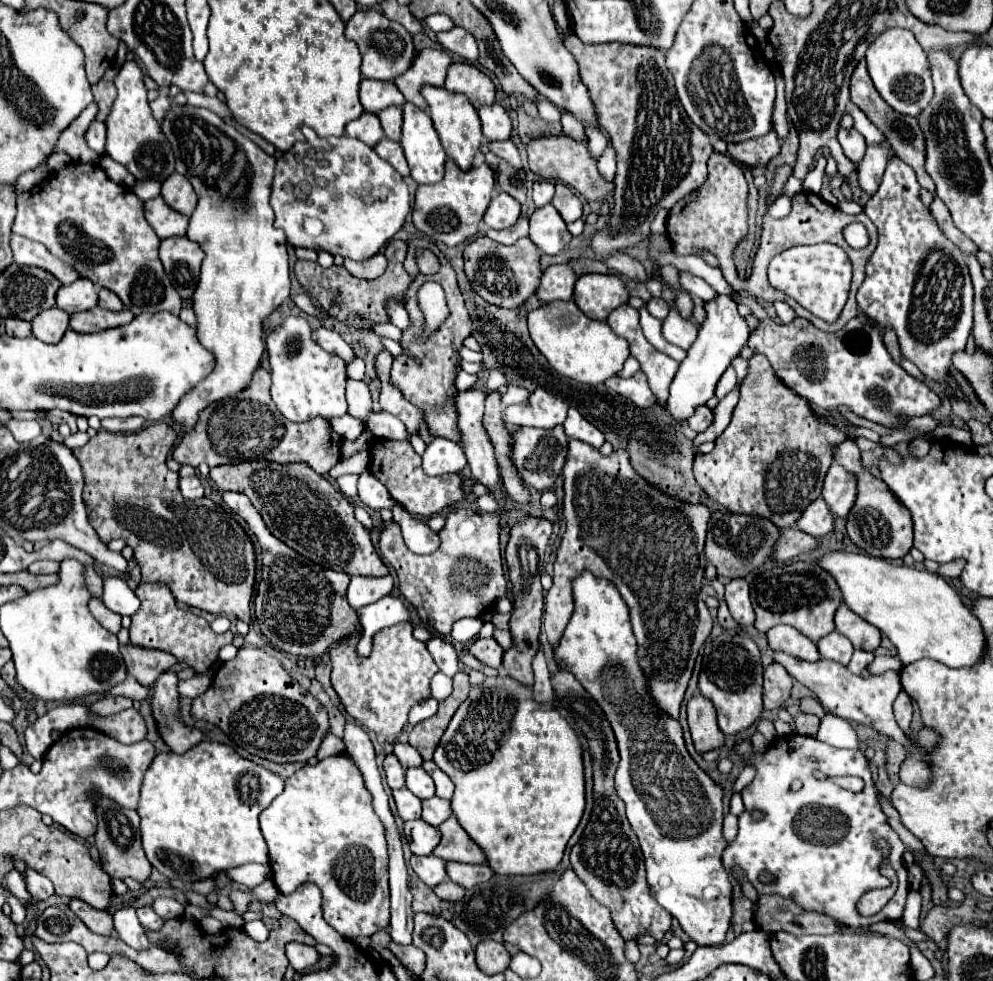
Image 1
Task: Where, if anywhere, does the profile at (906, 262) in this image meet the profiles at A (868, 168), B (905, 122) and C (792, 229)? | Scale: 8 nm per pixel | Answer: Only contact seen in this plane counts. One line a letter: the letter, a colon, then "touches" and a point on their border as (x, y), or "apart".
A: touches (882, 176)
B: touches (909, 167)
C: touches (868, 259)

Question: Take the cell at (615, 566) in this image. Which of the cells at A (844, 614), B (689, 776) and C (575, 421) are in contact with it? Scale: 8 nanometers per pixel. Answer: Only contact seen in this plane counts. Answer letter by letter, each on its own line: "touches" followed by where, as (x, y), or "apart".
A: apart
B: touches (631, 627)
C: touches (584, 442)

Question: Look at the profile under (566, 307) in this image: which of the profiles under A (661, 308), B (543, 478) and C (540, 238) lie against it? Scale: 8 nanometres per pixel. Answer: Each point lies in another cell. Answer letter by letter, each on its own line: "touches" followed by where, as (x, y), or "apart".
A: apart
B: apart
C: apart

